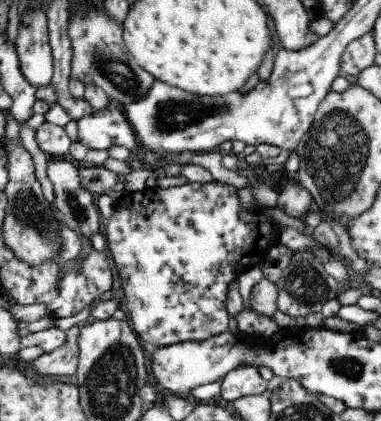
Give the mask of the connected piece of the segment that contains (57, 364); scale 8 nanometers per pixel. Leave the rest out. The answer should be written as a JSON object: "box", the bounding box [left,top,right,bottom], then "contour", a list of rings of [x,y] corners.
{"box":[28,324,82,377],"contour":[[[77,324],[66,330],[65,344],[57,347],[50,353],[41,356],[28,363],[31,373],[39,377],[71,376],[77,373],[78,341],[82,324]]]}

